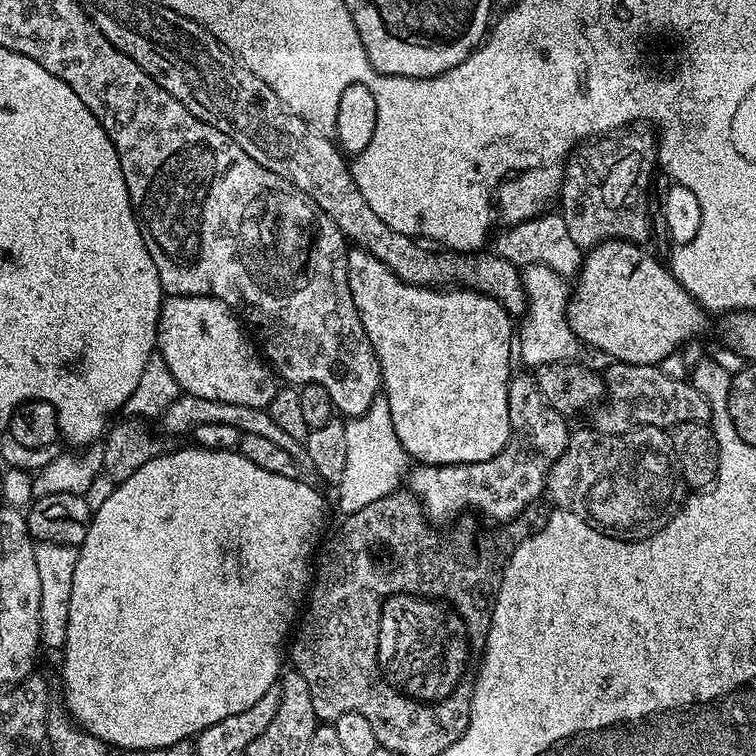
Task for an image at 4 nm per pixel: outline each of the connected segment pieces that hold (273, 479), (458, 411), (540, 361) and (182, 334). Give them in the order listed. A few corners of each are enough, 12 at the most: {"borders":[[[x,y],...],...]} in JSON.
{"borders":[[[165,451],[78,546],[64,701],[165,748],[282,675],[323,498]],[[348,249],[398,442],[486,462],[510,438],[514,320]],[[541,263],[521,276],[528,305],[516,350],[530,368],[573,361],[567,279]],[[168,296],[156,347],[181,393],[267,409],[278,377],[213,296]]]}

